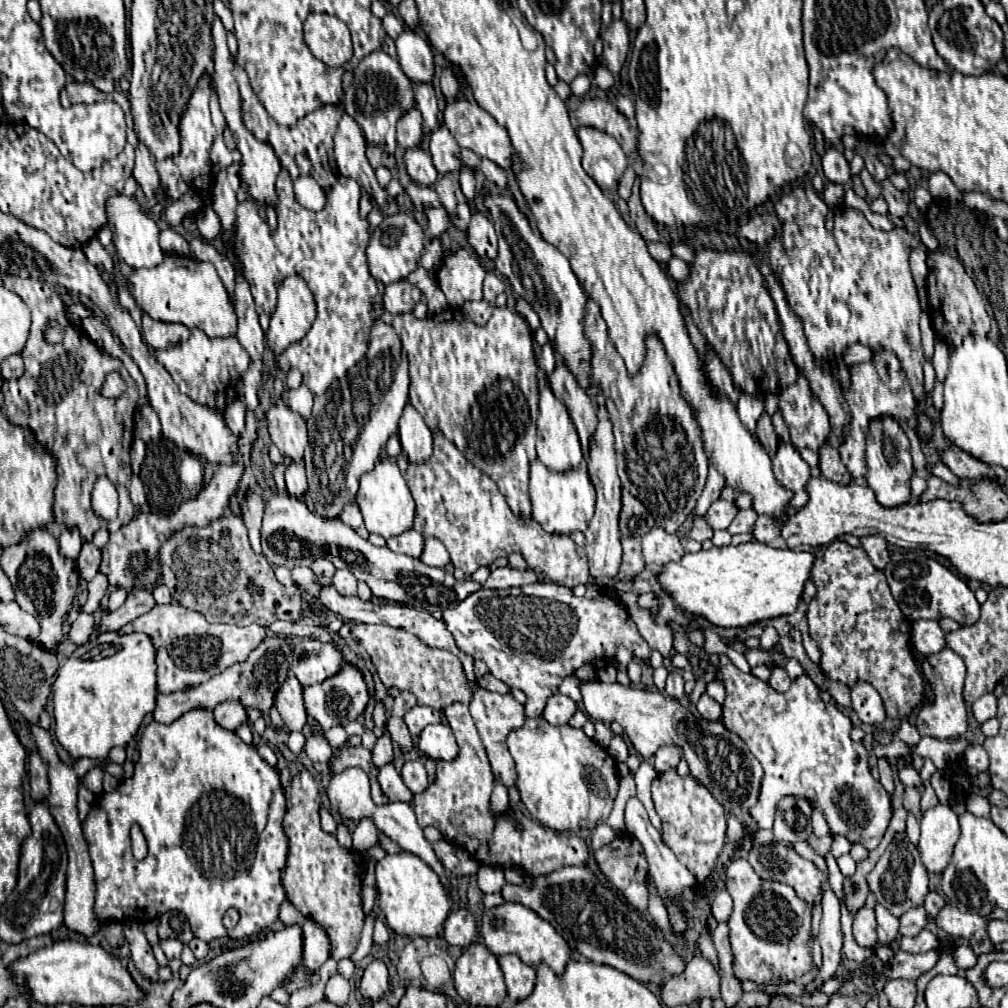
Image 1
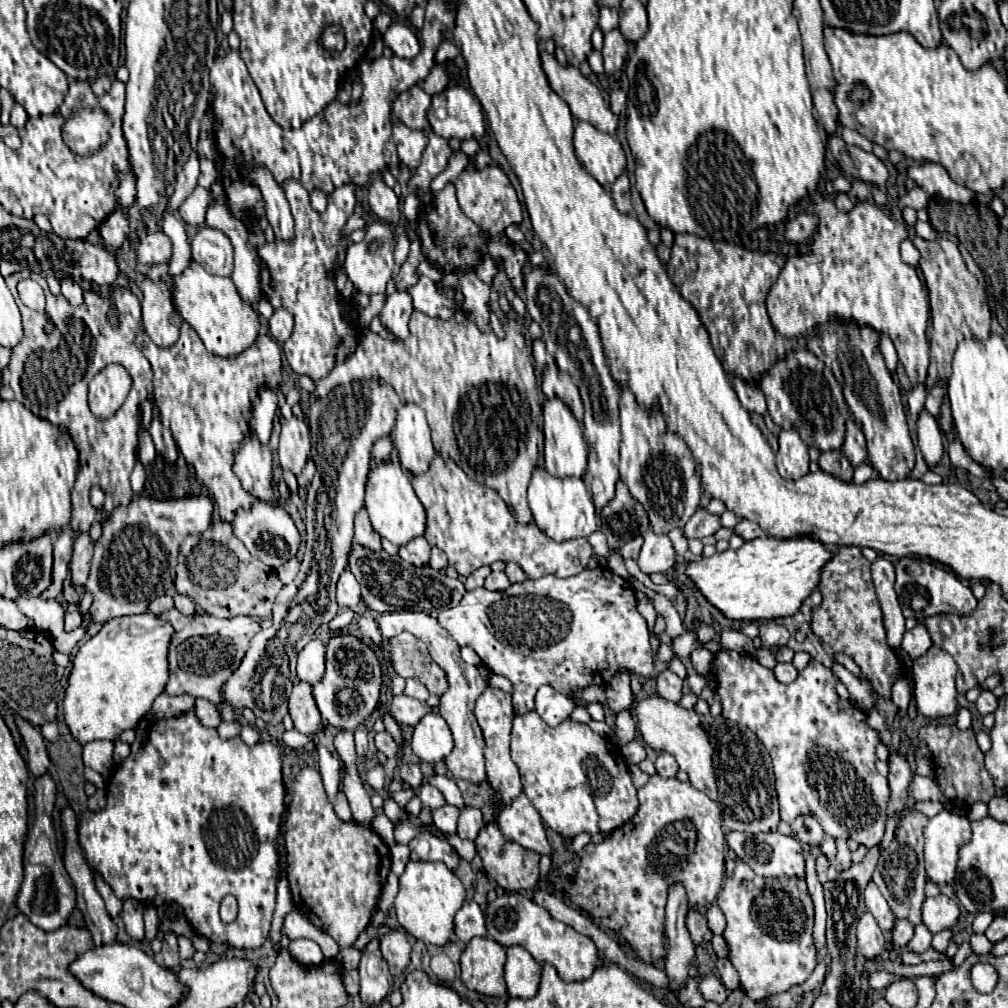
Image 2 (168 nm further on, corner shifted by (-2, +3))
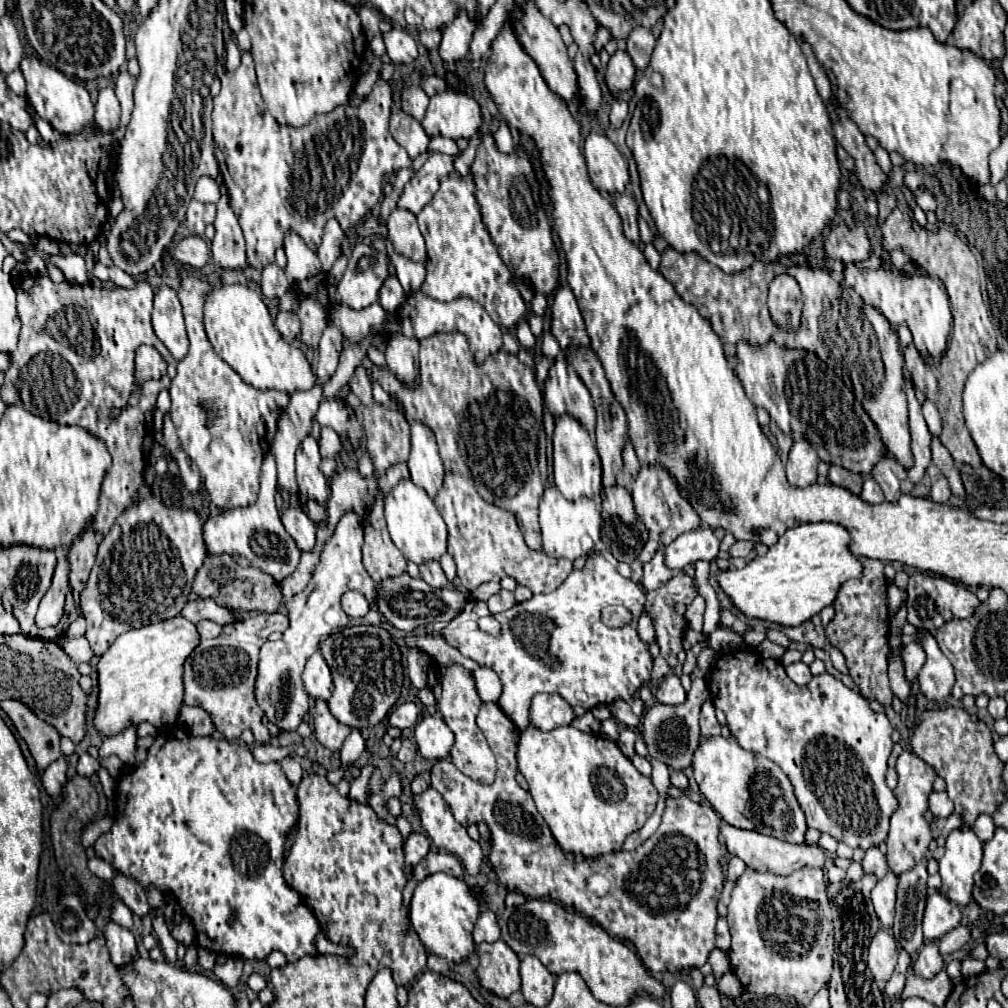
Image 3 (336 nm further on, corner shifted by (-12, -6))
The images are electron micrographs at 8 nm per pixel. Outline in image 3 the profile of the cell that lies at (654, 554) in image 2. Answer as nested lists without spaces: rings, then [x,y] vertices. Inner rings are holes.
[[[659,550],[653,560],[649,560],[647,564],[643,564],[643,578],[641,578],[641,586],[643,590],[657,590],[659,586],[663,586],[665,582],[669,582],[669,578],[673,576],[673,570],[669,570],[663,562],[663,550]]]

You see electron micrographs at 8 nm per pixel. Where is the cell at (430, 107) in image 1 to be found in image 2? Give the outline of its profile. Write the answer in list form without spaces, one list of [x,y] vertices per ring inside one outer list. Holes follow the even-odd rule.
[[[443,41],[443,43],[439,45],[437,53],[435,53],[435,63],[443,63],[443,61],[447,61],[447,57],[455,57],[457,53],[459,53],[459,51],[457,51],[457,47],[455,47],[453,43]]]

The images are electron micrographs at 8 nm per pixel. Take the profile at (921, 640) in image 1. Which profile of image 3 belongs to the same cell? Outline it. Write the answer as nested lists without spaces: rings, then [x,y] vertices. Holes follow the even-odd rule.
[[[911,642],[909,646],[903,648],[901,652],[901,658],[903,658],[903,664],[905,664],[905,678],[909,682],[913,682],[925,662],[925,652],[921,650],[921,646],[917,642]]]

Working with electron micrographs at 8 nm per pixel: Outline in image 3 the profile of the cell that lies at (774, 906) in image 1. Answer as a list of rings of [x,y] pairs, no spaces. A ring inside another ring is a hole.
[[[747,866],[729,902],[731,970],[743,988],[755,994],[791,996],[803,1006],[831,982],[833,920],[821,868],[801,868],[789,876],[759,872]]]

